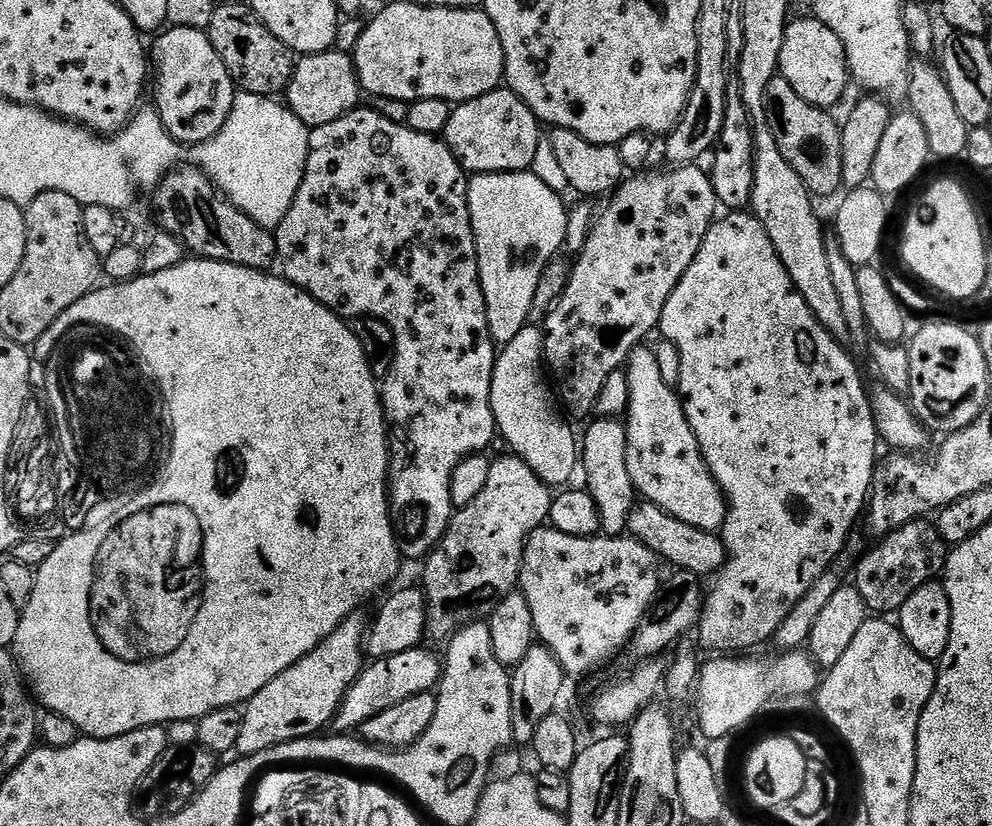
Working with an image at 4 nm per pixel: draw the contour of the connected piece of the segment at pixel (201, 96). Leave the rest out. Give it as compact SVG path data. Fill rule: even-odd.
M168 26L155 37L155 40L156 45L153 48L151 45L150 48L150 68L154 73L154 84L156 80L154 107L160 115L162 126L182 146L195 146L216 136L226 122L238 89L232 83L222 58L218 58L207 31Z

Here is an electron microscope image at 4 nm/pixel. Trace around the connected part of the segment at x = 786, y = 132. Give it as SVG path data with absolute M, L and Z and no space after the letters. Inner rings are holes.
M778 74L766 86L766 118L770 122L770 130L774 134L774 142L778 142L778 150L782 150L782 158L790 162L790 166L806 182L813 197L832 196L842 188L842 134L841 125L836 124L831 111L806 102L806 98L798 98L794 86L786 82Z

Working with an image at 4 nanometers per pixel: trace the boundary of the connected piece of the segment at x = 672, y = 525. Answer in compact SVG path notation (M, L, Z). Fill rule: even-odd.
M647 502L633 508L628 518L627 531L635 539L641 540L663 563L665 560L666 563L673 564L673 569L693 572L701 578L719 572L726 559L724 541L717 533L686 526L684 522L678 522L678 518L666 514L666 510Z

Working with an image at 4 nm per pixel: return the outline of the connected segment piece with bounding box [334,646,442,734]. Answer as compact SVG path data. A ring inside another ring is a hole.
M427 646L402 650L402 654L394 654L390 658L372 660L345 694L336 712L335 731L340 734L351 733L370 722L374 714L382 714L382 710L390 710L390 706L398 706L398 702L406 702L406 698L433 691L439 685L441 671L441 657L436 657Z

